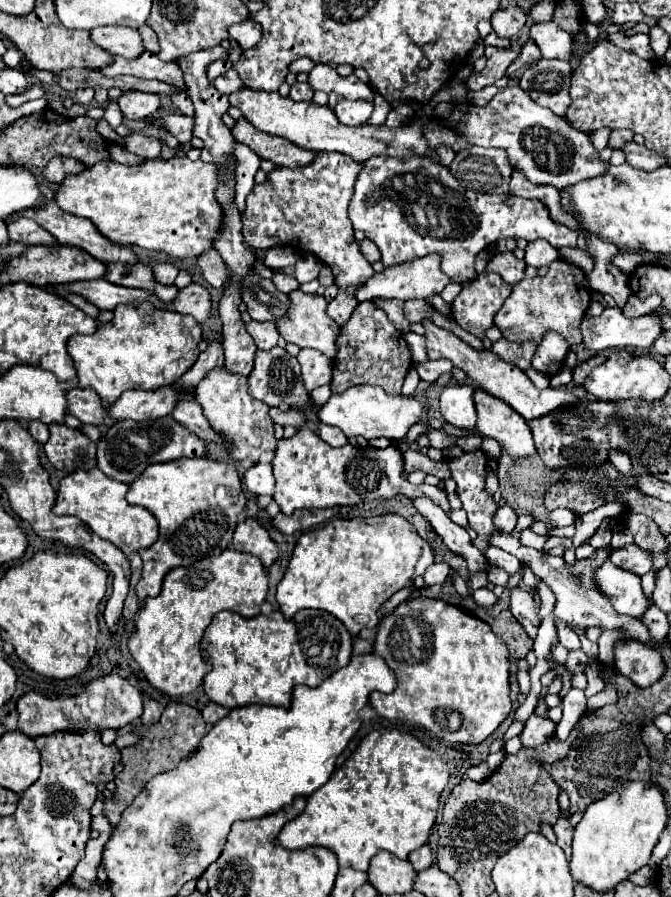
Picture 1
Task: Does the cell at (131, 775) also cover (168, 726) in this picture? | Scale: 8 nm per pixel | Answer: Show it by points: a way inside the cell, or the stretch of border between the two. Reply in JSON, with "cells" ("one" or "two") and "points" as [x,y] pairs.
{"cells":"one","points":[[155,753]]}

